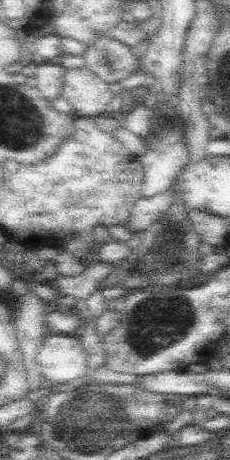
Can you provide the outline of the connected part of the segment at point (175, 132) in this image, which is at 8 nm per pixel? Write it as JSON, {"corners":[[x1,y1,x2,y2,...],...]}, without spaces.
{"corners":[[173,96,171,102,165,102,162,97,158,98,158,103,155,108,145,106,143,103,135,106,127,116,121,117,124,122,124,128,141,136,149,146,141,158,141,166,143,166,143,186,141,194,145,198,153,198,157,194,163,194,165,190,171,188,171,184,175,182,175,178,179,172,185,168,188,162,187,144,183,138,183,120,177,114,178,96]]}

